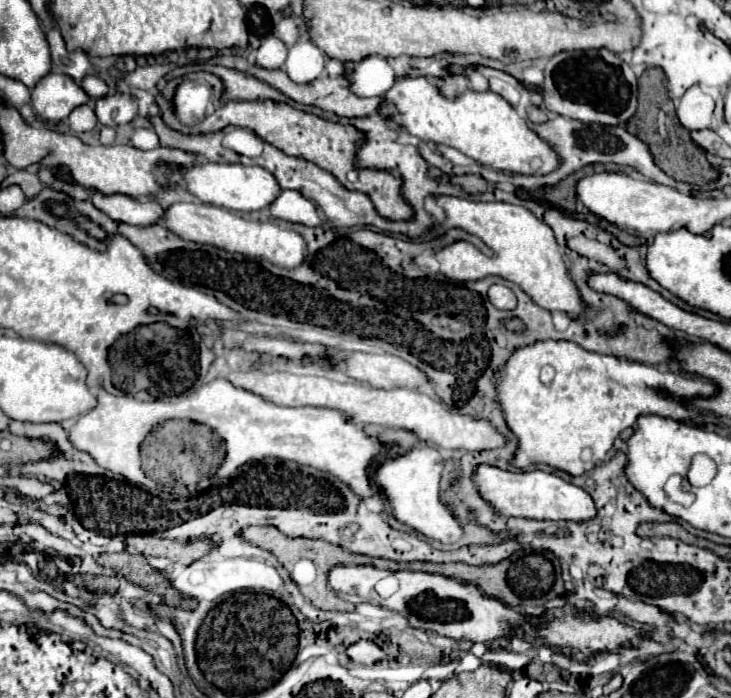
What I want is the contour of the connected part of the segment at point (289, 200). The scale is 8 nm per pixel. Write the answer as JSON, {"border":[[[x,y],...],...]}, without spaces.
{"border":[[[283,190],[271,204],[269,214],[287,222],[303,224],[303,226],[319,226],[321,218],[313,204],[307,204],[307,200],[295,192],[295,190]]]}

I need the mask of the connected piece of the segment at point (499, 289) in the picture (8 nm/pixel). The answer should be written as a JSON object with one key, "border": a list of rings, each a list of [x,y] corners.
{"border":[[[493,284],[489,288],[489,300],[499,310],[513,310],[517,306],[517,298],[515,298],[513,290],[503,284]]]}

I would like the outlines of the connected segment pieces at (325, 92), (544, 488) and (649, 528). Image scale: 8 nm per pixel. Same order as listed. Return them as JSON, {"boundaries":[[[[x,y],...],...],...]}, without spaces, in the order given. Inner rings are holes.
{"boundaries":[[[[219,54],[217,58],[213,60],[207,60],[211,64],[221,64],[221,66],[227,66],[227,68],[235,68],[235,70],[241,70],[241,72],[249,72],[253,74],[255,78],[259,80],[265,80],[267,84],[271,84],[273,88],[281,90],[285,96],[289,96],[291,100],[299,102],[299,104],[313,104],[313,106],[319,106],[327,112],[335,112],[337,116],[347,116],[347,118],[355,118],[355,116],[369,116],[371,112],[375,112],[381,104],[383,98],[357,98],[351,88],[349,88],[349,82],[343,80],[343,78],[317,78],[313,82],[307,82],[307,84],[295,84],[289,80],[289,76],[283,72],[283,70],[265,70],[257,64],[249,64],[247,58],[243,54]]],[[[479,466],[473,472],[473,484],[477,492],[487,500],[497,516],[533,518],[533,520],[571,520],[585,522],[597,516],[593,498],[579,486],[565,482],[557,474],[533,470],[533,472],[507,472],[493,466]]],[[[677,522],[669,524],[641,524],[637,530],[639,536],[659,536],[659,538],[677,538],[683,540],[685,544],[695,544],[699,546],[701,540],[693,534],[689,534],[685,528],[681,528]]]]}

